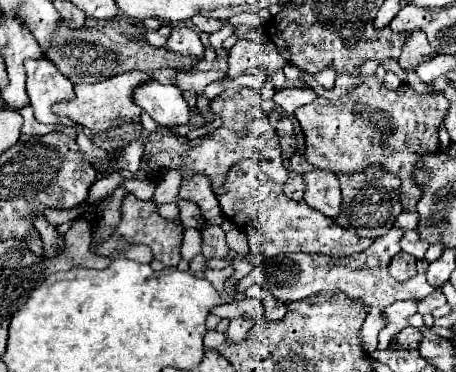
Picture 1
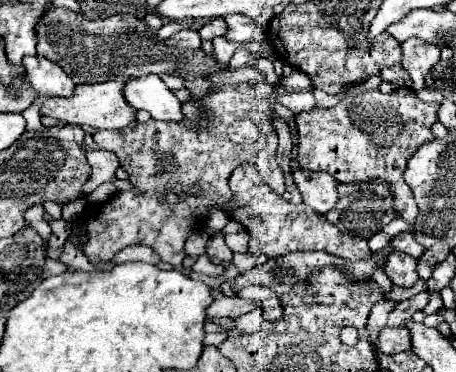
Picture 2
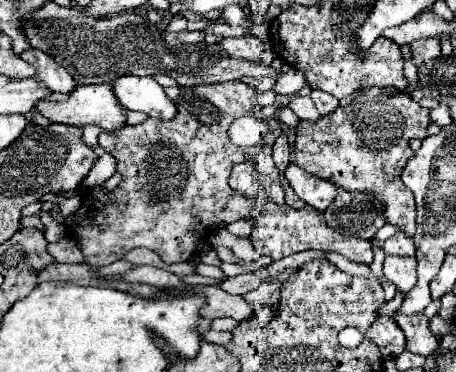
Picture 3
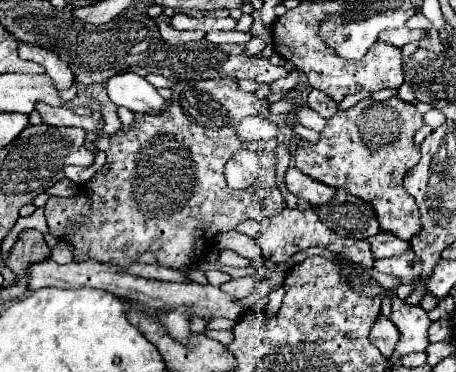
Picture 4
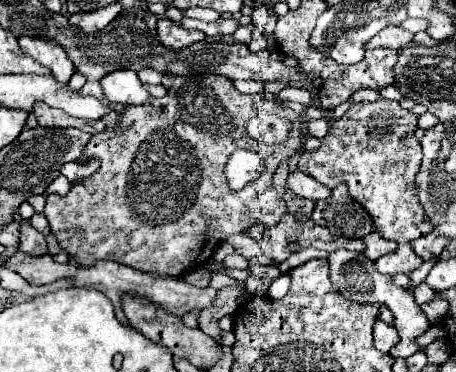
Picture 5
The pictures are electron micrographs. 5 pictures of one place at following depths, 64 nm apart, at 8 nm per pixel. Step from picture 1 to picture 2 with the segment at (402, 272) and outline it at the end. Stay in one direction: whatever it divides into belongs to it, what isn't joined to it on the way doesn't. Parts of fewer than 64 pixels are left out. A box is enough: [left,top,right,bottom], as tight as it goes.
[386,252,418,286]

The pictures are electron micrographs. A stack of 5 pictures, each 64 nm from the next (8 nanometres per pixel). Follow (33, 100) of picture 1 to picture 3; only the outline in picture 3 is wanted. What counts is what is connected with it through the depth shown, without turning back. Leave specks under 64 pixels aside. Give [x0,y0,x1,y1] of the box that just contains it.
[20,50,76,94]

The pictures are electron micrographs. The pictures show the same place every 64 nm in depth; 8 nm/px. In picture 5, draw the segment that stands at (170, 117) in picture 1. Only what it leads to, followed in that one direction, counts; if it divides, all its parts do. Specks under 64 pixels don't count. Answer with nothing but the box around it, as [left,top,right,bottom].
[100,70,152,106]

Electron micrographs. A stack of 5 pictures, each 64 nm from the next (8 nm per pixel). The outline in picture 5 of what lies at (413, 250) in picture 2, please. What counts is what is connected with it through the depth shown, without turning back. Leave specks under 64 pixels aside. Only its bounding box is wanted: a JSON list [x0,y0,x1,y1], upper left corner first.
[364,232,398,260]

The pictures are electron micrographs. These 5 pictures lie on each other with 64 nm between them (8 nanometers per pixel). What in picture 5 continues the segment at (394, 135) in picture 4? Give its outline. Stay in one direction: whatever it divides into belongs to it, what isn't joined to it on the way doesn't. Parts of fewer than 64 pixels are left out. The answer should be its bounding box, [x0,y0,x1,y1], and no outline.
[298,100,432,244]

